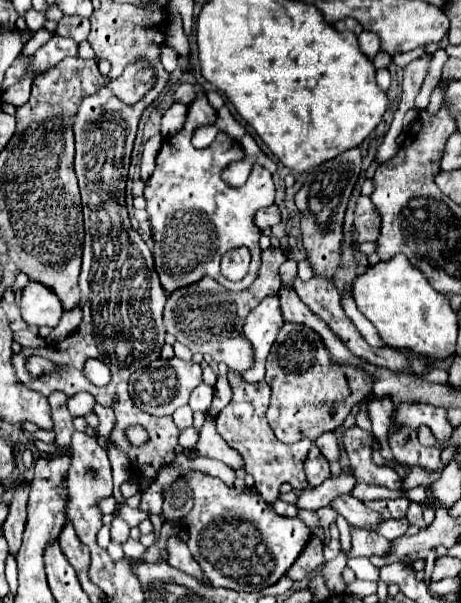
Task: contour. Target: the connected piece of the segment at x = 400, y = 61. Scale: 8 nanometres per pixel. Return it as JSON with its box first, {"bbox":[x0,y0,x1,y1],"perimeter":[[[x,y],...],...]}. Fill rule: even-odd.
{"bbox":[393,48,427,68],"perimeter":[[[417,48],[417,50],[409,50],[409,52],[405,52],[405,54],[395,54],[393,56],[393,62],[397,64],[397,66],[401,66],[401,68],[405,68],[411,60],[415,60],[415,58],[421,58],[423,54],[427,54],[425,52],[425,48]]]}

